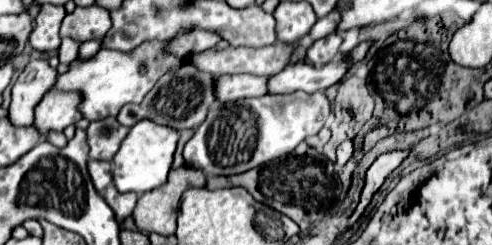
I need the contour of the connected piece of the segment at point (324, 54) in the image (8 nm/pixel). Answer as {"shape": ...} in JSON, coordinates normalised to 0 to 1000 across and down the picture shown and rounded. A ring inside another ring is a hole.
{"shape":[[[671,139],[671,147],[663,147],[663,155],[654,155],[654,163],[642,163],[630,196],[626,196],[626,245],[630,245],[630,261],[638,261],[638,269],[659,269],[659,261],[667,261],[687,212],[691,212],[691,180],[695,180],[695,155],[691,155],[691,139]]]}

